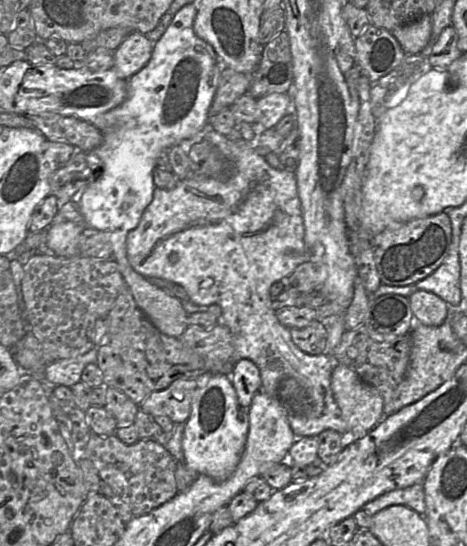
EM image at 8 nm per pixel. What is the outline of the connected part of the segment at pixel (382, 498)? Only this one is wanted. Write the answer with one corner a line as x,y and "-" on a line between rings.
424,481
415,483
407,488
383,493
364,504
362,509
373,516
377,512
393,505
407,506
424,516
426,510

